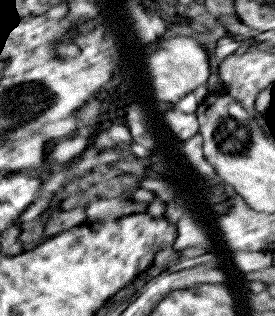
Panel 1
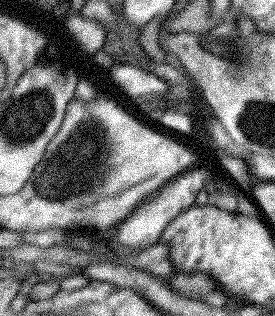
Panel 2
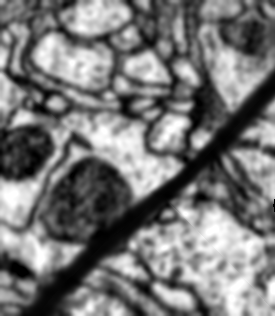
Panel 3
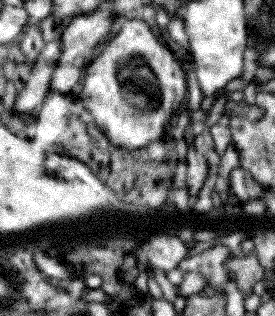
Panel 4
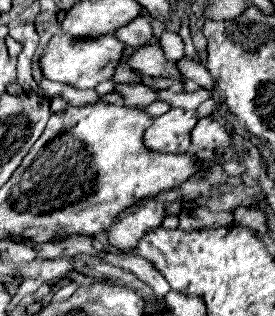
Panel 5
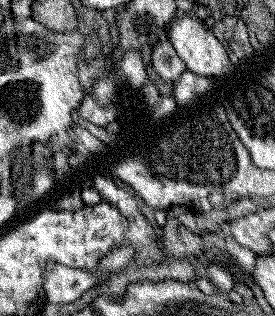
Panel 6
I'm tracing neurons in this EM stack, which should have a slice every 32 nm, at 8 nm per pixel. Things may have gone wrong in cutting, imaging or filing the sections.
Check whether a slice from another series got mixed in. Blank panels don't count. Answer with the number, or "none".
4

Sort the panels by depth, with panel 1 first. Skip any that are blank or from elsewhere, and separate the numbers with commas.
1, 2, 3, 5, 6

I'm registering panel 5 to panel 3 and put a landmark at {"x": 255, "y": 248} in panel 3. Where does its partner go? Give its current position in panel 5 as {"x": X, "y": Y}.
{"x": 274, "y": 281}

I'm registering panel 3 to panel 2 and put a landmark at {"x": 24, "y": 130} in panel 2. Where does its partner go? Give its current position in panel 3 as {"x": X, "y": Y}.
{"x": 20, "y": 159}

